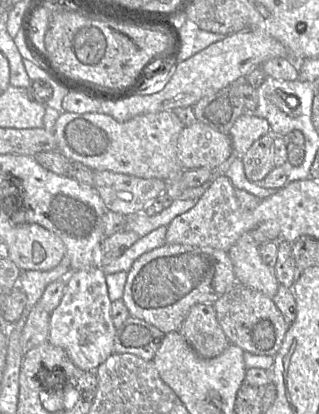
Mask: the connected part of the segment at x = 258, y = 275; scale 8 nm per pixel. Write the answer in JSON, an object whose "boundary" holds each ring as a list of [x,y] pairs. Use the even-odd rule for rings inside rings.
{"boundary":[[[246,232],[228,253],[237,281],[273,299],[278,291],[279,282],[275,276],[274,267],[263,262],[259,248],[252,232]]]}

